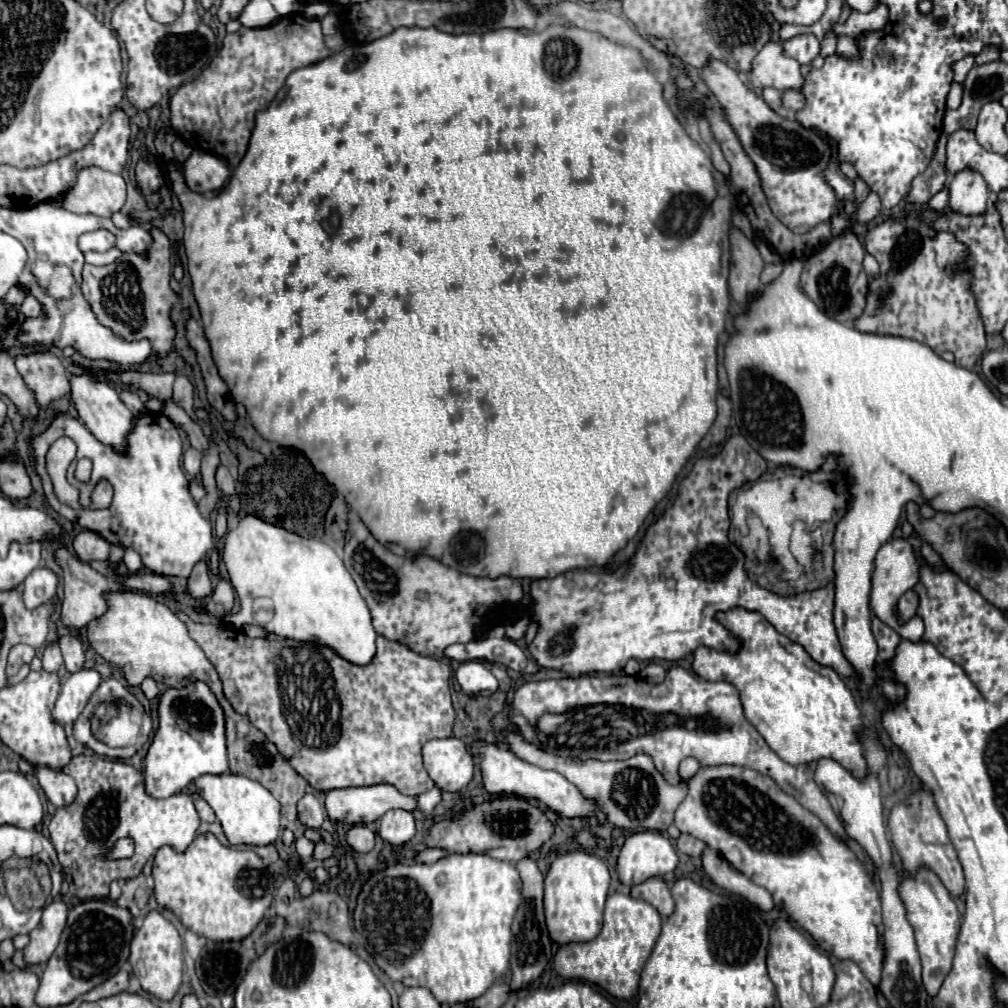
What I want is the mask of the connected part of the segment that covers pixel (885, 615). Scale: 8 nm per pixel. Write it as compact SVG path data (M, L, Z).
M892 539L888 543L884 543L884 547L880 547L878 555L876 555L876 563L874 563L874 573L872 573L872 591L870 591L870 607L874 611L874 615L878 619L882 619L886 625L890 625L892 629L897 631L901 637L910 639L910 641L919 641L924 634L924 623L919 616L915 616L913 620L913 632L908 632L908 628L902 626L896 621L892 609L898 603L898 599L912 589L918 583L918 573L920 573L920 565L916 561L916 553L914 547L906 541L906 539Z

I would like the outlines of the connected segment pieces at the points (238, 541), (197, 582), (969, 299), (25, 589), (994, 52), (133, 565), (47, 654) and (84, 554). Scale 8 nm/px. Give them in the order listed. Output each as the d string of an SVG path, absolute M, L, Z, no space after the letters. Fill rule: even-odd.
M246 517L238 523L236 529L224 535L224 551L222 551L224 565L228 569L232 587L240 599L242 611L230 615L222 621L224 629L240 631L242 625L262 625L270 633L296 639L296 641L316 641L320 645L332 647L340 657L348 659L356 665L366 665L374 657L376 651L376 631L372 627L370 609L364 603L354 579L346 571L342 559L336 551L318 539L300 537L292 531L286 531L280 525L268 523L260 517Z
M200 561L194 567L192 575L188 577L188 593L194 599L198 599L198 601L206 599L212 593L212 585L210 585L210 577L208 577L208 567L206 567L204 561Z
M886 219L874 229L868 231L864 247L870 255L876 257L880 265L878 277L870 277L868 281L868 295L866 295L866 309L860 319L854 319L854 327L862 333L876 333L876 335L898 335L906 339L920 341L932 347L938 355L944 351L954 353L956 365L966 369L974 369L976 361L982 357L986 347L986 333L978 311L976 295L972 293L972 271L956 271L958 265L964 265L970 257L970 251L964 243L960 243L948 231L920 231L908 227L902 219Z
M38 567L32 571L26 581L22 583L22 599L28 609L36 609L38 605L50 601L56 593L58 587L58 577L50 569Z
M986 47L980 55L974 57L976 65L984 65L984 63L990 63L990 61L996 61L996 59L1000 59L1000 49L996 49L996 47Z
M126 549L126 551L124 551L124 565L130 569L130 573L136 573L136 571L142 567L142 565L140 565L140 557L138 557L138 553Z
M48 643L44 647L42 663L44 663L44 669L46 671L58 671L60 669L60 665L62 665L62 653L60 653L58 643Z
M82 531L74 537L74 549L80 561L106 561L110 543L94 531Z

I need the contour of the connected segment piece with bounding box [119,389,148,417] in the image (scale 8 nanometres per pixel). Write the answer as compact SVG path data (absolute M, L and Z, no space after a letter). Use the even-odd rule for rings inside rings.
M123 389L119 396L120 399L122 399L122 402L126 405L126 407L128 407L128 409L130 409L130 411L132 411L135 417L140 413L148 413L148 409L145 407L136 391Z

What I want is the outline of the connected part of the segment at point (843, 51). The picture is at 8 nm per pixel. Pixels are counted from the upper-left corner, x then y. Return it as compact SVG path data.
M838 35L838 49L836 49L840 55L844 57L854 57L858 53L856 49L856 41L852 41L850 37L846 35Z

